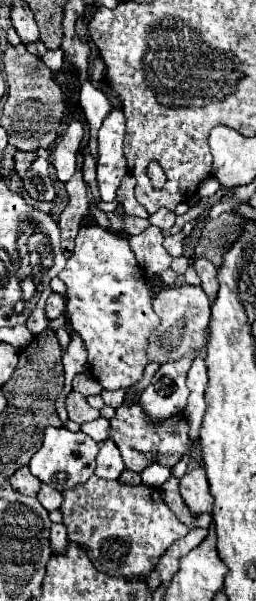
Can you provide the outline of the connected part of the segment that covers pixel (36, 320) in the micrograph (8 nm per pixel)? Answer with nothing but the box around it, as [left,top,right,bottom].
[26,287,52,335]

